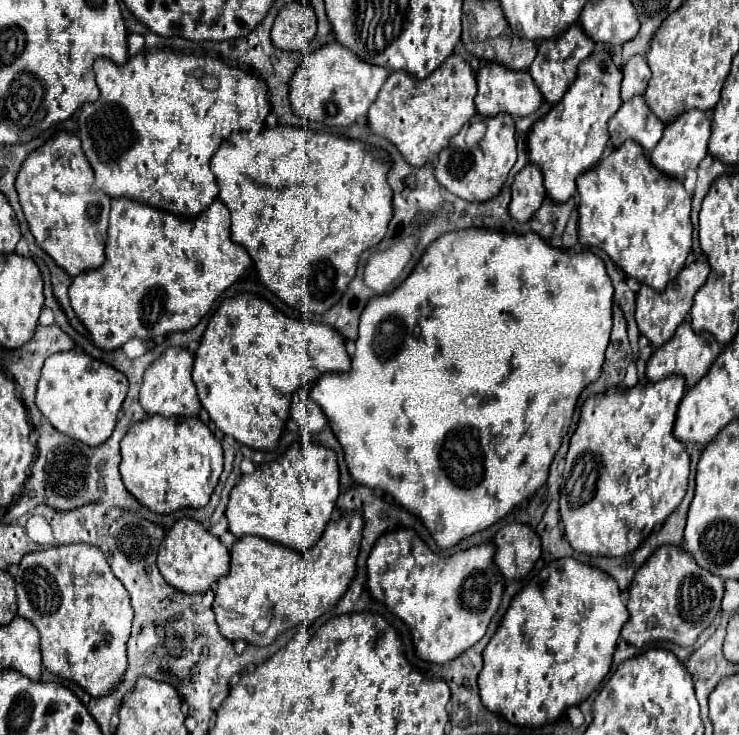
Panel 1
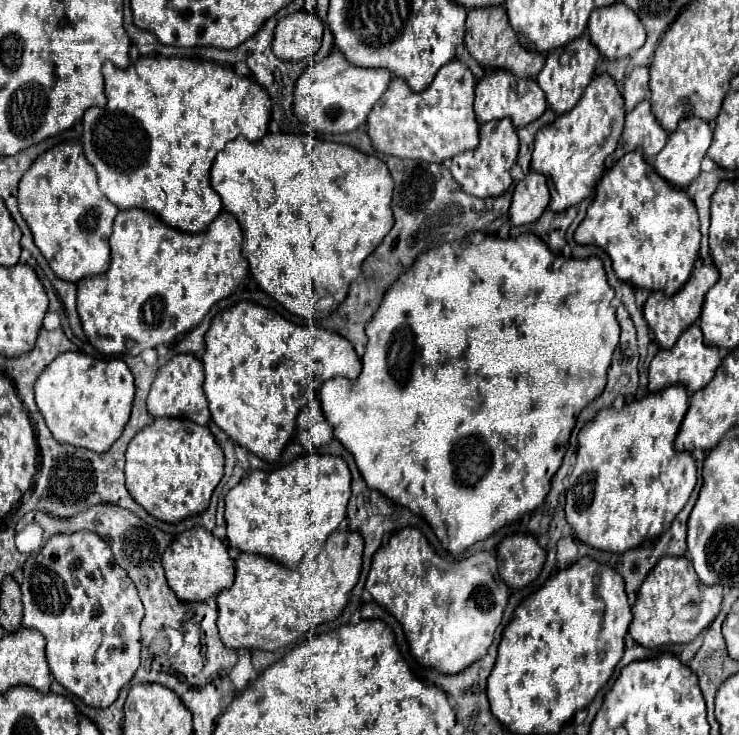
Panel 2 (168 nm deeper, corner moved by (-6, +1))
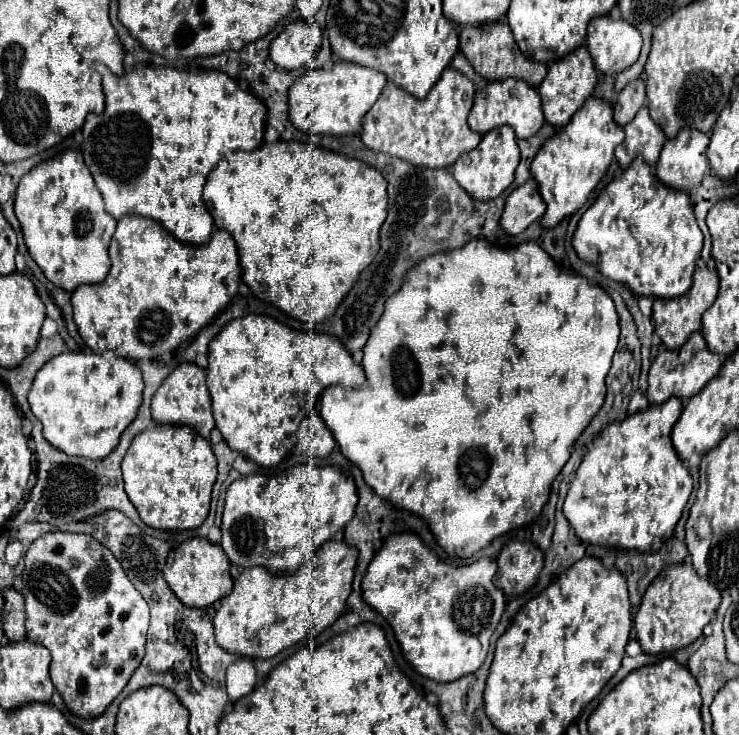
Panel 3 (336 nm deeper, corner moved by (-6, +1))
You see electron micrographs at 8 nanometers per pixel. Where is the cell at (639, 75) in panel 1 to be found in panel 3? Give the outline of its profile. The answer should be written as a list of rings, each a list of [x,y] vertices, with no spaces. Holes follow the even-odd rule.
[[[644,79],[628,83],[620,91],[620,95],[614,103],[614,121],[616,121],[616,125],[624,127],[626,123],[630,123],[634,119],[634,115],[638,113],[638,109],[644,105],[644,101],[646,101],[646,83],[644,83]]]

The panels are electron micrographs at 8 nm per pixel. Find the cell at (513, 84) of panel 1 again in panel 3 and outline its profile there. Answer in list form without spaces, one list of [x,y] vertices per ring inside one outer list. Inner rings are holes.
[[[504,79],[504,81],[490,81],[484,85],[482,91],[476,93],[474,97],[474,107],[468,115],[470,119],[470,129],[484,135],[496,127],[510,125],[516,131],[518,139],[528,139],[538,133],[538,129],[544,125],[544,113],[542,113],[542,103],[540,95],[536,93],[534,87],[520,79]]]

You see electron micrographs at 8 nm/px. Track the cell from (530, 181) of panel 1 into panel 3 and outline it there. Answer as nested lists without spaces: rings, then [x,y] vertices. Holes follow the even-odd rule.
[[[528,179],[524,185],[516,187],[508,199],[504,213],[500,217],[500,227],[508,235],[520,235],[530,223],[540,219],[546,211],[546,205],[540,197],[538,183],[534,179]]]

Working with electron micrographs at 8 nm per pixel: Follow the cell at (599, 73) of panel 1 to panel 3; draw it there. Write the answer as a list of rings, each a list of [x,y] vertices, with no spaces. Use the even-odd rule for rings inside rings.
[[[588,99],[588,103],[572,115],[570,123],[542,145],[532,161],[530,173],[546,203],[546,213],[540,219],[544,229],[556,227],[564,217],[574,215],[588,201],[590,193],[608,171],[608,165],[614,159],[614,149],[622,139],[624,131],[614,123],[612,107],[602,99]]]

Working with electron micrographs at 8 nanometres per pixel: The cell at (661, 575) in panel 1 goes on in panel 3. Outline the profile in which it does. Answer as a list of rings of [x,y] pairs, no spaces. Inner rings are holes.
[[[690,563],[670,565],[668,569],[664,569],[664,573],[660,573],[660,577],[656,577],[656,581],[652,581],[634,619],[636,639],[642,651],[656,655],[678,651],[694,643],[702,635],[704,625],[708,625],[714,617],[718,605],[720,591],[706,579],[698,577]]]

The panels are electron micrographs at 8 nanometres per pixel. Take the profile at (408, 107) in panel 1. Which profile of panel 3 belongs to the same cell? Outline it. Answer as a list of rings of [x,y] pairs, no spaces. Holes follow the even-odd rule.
[[[444,69],[440,81],[430,89],[428,97],[418,99],[404,89],[388,83],[380,99],[362,119],[362,143],[378,153],[404,159],[418,167],[450,167],[462,153],[478,147],[482,135],[474,133],[466,119],[474,103],[474,83],[460,71]]]

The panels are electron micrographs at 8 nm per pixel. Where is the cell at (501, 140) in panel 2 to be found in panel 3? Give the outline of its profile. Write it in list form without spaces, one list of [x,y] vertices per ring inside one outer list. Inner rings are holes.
[[[504,125],[498,129],[492,129],[490,133],[482,135],[480,145],[470,151],[464,153],[456,163],[454,163],[454,177],[458,181],[458,185],[472,197],[478,201],[490,201],[494,197],[498,197],[504,189],[508,189],[514,181],[514,171],[520,163],[520,149],[516,143],[516,135],[512,133],[512,127]]]

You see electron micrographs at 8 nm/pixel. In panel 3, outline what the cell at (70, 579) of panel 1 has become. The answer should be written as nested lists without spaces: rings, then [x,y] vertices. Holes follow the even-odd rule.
[[[46,533],[38,537],[24,555],[24,601],[26,639],[42,643],[52,653],[50,677],[70,713],[82,719],[98,717],[126,687],[146,651],[148,603],[134,589],[118,559],[108,547],[82,533]]]

